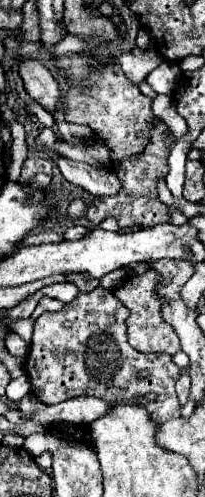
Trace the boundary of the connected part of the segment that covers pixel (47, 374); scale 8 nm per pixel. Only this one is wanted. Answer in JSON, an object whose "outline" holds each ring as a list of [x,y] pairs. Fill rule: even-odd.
{"outline":[[[97,286],[91,292],[79,292],[77,298],[69,304],[65,304],[59,312],[43,312],[35,320],[35,332],[31,340],[31,350],[27,356],[27,374],[31,380],[31,392],[45,404],[57,404],[67,398],[75,396],[97,396],[103,398],[109,404],[133,400],[133,396],[141,398],[143,406],[151,414],[151,418],[157,424],[163,424],[167,420],[181,416],[181,406],[177,402],[175,382],[181,374],[181,370],[173,364],[171,356],[167,354],[143,354],[137,352],[127,342],[127,330],[125,330],[125,318],[127,308],[103,286]],[[147,370],[149,376],[141,378],[139,372]],[[147,394],[155,394],[155,400],[147,400]]]}

